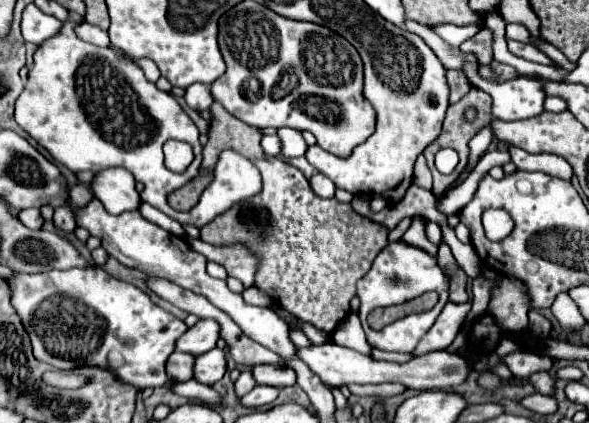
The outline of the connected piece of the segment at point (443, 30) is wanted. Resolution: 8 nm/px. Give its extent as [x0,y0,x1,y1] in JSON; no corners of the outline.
[431,25,479,47]

